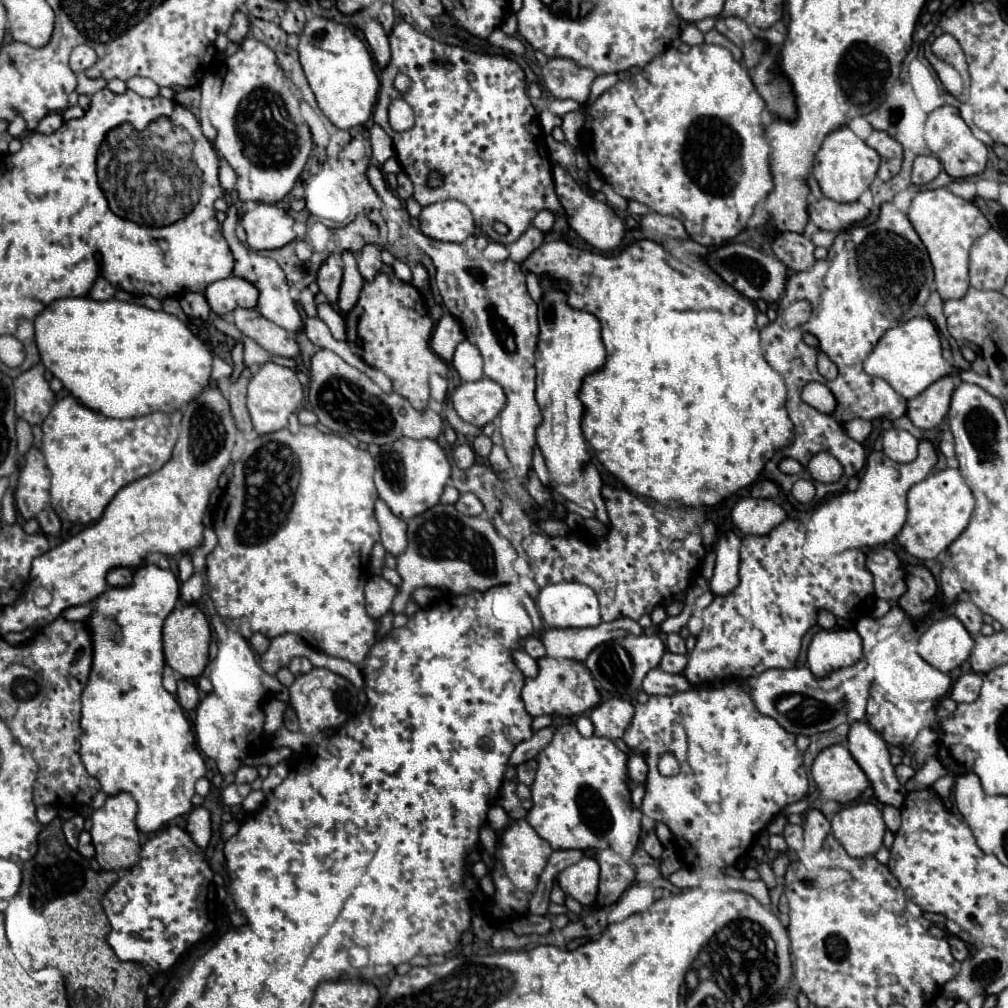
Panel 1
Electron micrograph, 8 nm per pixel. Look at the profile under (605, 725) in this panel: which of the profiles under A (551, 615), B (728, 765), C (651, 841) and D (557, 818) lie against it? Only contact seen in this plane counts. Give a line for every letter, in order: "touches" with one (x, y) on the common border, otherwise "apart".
A: apart
B: touches (629, 722)
C: apart
D: touches (604, 737)

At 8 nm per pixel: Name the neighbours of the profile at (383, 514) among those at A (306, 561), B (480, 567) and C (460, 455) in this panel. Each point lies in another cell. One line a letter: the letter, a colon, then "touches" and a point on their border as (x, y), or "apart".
A: touches (377, 520)
B: touches (406, 541)
C: apart

